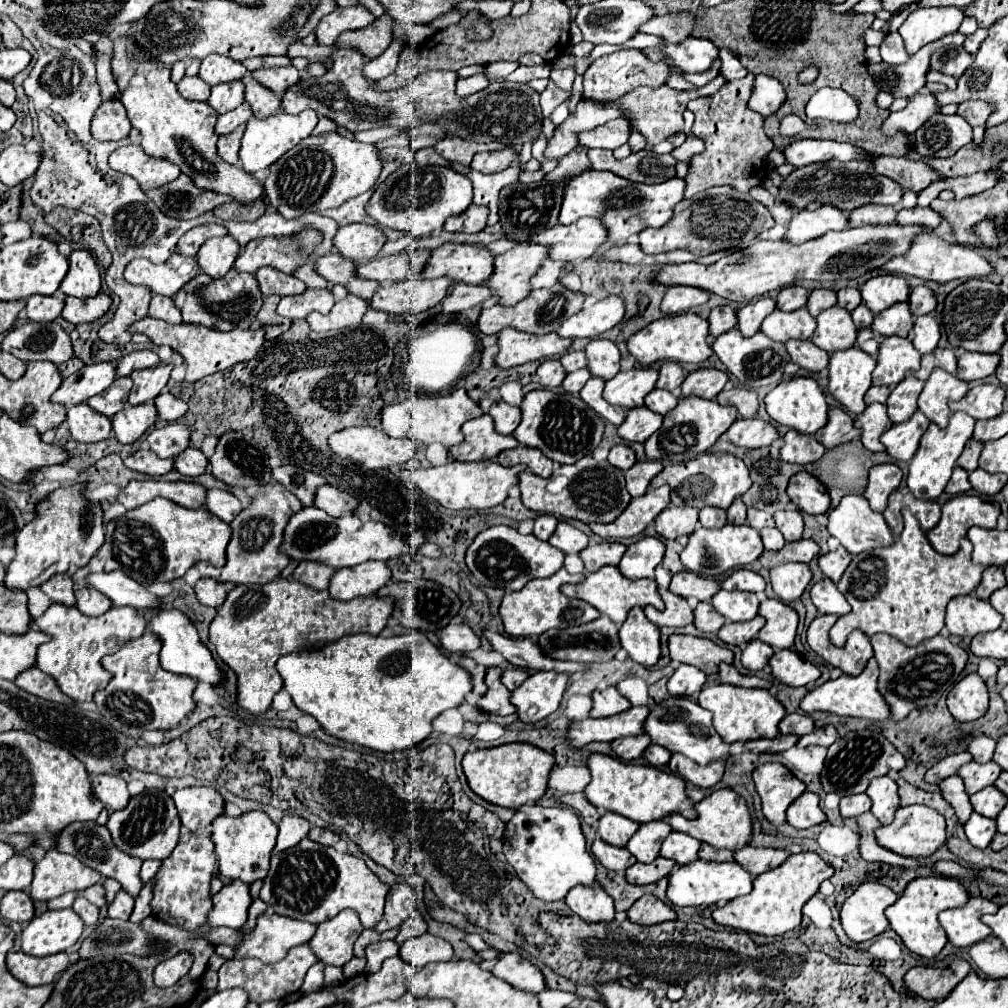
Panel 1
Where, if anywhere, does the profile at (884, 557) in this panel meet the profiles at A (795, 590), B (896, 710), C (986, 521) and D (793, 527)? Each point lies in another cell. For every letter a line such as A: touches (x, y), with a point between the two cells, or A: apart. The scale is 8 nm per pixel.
A: apart
B: touches (902, 641)
C: touches (938, 551)
D: apart

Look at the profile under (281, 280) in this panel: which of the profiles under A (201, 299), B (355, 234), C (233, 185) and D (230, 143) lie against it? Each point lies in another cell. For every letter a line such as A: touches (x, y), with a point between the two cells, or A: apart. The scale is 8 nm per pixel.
A: touches (259, 286)
B: apart
C: apart
D: apart

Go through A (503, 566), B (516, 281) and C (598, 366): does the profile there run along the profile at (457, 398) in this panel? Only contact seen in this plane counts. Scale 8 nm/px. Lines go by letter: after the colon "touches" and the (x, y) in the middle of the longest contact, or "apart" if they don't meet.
A: apart
B: apart
C: apart

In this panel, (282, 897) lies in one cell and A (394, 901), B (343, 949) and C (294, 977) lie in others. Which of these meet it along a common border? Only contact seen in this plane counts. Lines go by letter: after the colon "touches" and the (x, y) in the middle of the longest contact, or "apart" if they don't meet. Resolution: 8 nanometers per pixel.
A: touches (383, 908)
B: touches (342, 911)
C: apart

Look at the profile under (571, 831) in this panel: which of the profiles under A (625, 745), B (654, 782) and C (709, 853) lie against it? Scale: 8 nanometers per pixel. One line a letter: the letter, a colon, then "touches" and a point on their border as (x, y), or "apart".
A: apart
B: apart
C: apart

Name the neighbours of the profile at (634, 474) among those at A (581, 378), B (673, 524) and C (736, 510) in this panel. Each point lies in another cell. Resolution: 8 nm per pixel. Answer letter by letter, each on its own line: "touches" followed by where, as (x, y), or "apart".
A: apart
B: apart
C: apart

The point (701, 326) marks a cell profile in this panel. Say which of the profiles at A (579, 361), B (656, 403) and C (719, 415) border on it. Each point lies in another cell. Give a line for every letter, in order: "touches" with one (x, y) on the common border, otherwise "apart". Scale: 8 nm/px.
A: apart
B: apart
C: apart

